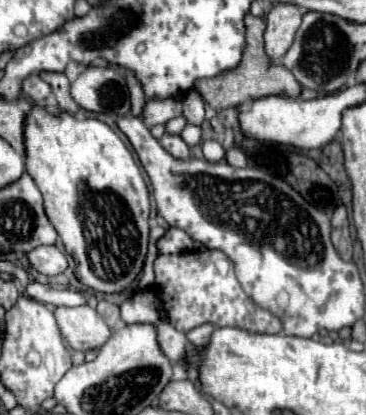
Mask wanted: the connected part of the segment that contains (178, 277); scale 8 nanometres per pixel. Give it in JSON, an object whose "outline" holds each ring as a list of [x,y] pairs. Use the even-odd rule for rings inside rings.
{"outline":[[[183,251],[177,255],[159,255],[155,259],[155,289],[163,303],[169,323],[187,333],[191,327],[213,323],[215,327],[239,327],[251,333],[279,333],[281,321],[253,303],[241,289],[235,267],[223,251]]]}

